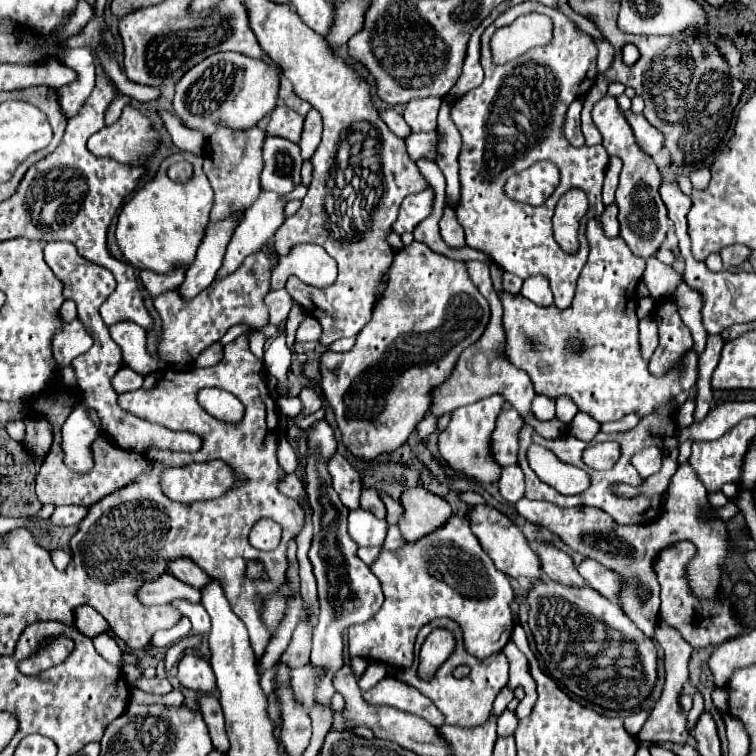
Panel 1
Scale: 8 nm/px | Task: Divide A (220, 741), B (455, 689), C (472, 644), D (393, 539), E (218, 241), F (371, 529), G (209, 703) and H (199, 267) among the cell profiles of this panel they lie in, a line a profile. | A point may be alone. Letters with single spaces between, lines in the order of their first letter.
A G
B
C
D
E H
F

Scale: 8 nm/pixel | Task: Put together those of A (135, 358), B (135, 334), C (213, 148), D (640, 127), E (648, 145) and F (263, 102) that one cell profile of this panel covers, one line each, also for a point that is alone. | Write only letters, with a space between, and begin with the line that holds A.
A B
C
D E
F

